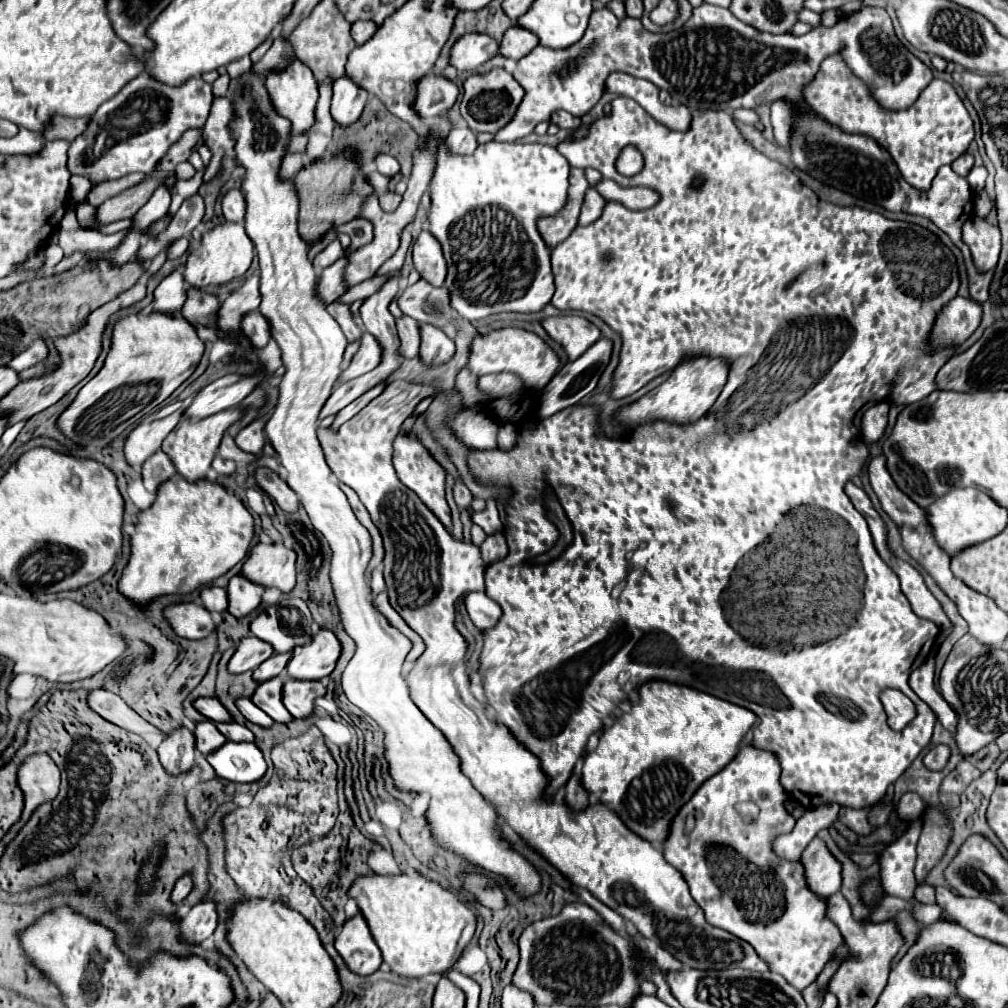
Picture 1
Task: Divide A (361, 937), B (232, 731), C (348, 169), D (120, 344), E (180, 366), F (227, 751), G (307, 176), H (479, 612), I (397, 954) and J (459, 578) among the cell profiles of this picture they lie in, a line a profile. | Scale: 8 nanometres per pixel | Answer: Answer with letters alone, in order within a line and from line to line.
A
B
C G
D E
F
H
I
J

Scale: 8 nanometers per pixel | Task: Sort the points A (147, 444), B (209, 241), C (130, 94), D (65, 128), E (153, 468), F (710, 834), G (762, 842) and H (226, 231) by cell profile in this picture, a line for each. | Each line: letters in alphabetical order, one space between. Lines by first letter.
A
B H
C
D
E
F G

